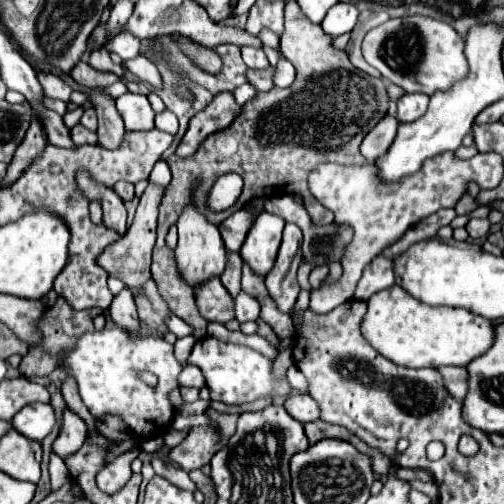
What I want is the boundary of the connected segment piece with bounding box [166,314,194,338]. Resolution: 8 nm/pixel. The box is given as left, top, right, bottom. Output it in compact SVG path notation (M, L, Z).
M170 314L168 320L166 320L166 324L168 324L170 332L174 332L178 338L182 338L182 336L190 336L190 334L194 332L194 328L188 326L184 320L180 320L176 314Z

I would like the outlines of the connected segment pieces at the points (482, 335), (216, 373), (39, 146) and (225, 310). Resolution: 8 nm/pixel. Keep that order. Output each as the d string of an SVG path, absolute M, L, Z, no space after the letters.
M400 286L380 290L368 300L368 312L360 324L360 332L376 352L406 368L466 366L492 346L492 324L486 318L464 308L428 306L408 296Z
M202 338L194 344L188 364L194 364L202 370L206 388L210 390L210 398L224 404L244 404L262 396L272 396L280 400L292 392L286 378L284 380L272 378L272 362L248 346L228 344L216 338Z
M34 118L24 140L20 142L20 146L16 148L14 152L14 158L8 166L8 174L6 178L2 180L2 184L12 184L12 180L18 180L20 178L20 172L46 148L46 140L44 140L44 130L42 130L42 124Z
M218 278L210 280L204 288L200 288L200 292L196 292L196 304L200 316L208 322L226 324L234 318L234 300Z

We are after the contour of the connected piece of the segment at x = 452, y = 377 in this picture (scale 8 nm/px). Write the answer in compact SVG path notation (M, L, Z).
M438 368L438 372L442 376L444 388L454 400L466 396L466 378L468 378L466 368Z

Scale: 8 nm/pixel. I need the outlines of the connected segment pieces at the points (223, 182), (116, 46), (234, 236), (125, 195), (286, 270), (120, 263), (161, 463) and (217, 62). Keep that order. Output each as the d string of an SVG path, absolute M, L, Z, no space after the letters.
M226 172L216 178L212 190L208 192L206 204L212 212L222 212L236 202L240 190L242 190L242 178L236 172Z
M124 30L108 44L108 50L118 54L122 60L130 60L130 58L138 56L138 52L140 52L140 38L132 36L132 32Z
M244 206L220 224L220 234L222 234L224 246L226 246L228 252L238 252L240 250L248 230L254 222L254 216L258 216L258 212L250 206Z
M118 182L112 186L112 190L126 202L126 200L132 200L134 198L134 184L128 184L128 182Z
M286 224L282 246L272 272L266 276L266 288L280 312L290 312L296 304L300 286L296 282L296 270L302 260L296 260L302 244L302 230L296 224Z
M148 184L146 192L140 198L136 216L132 220L132 226L128 228L126 236L120 238L118 242L112 242L102 256L98 258L98 264L114 278L122 280L126 284L128 290L144 290L148 278L150 278L150 256L152 256L152 248L154 248L154 240L156 240L156 220L158 220L158 206L160 200L164 196L164 188L160 186L152 186Z
M152 458L152 468L154 468L154 472L158 476L166 478L174 486L178 486L182 490L190 490L190 492L196 490L194 482L188 478L188 472L184 472L182 468L178 468L178 466L174 466L174 464L166 462L166 460L160 460L160 458Z
M170 34L170 38L180 46L180 52L186 54L192 60L192 64L196 64L198 68L202 68L210 74L218 74L222 70L222 60L212 48L204 48L180 34Z

